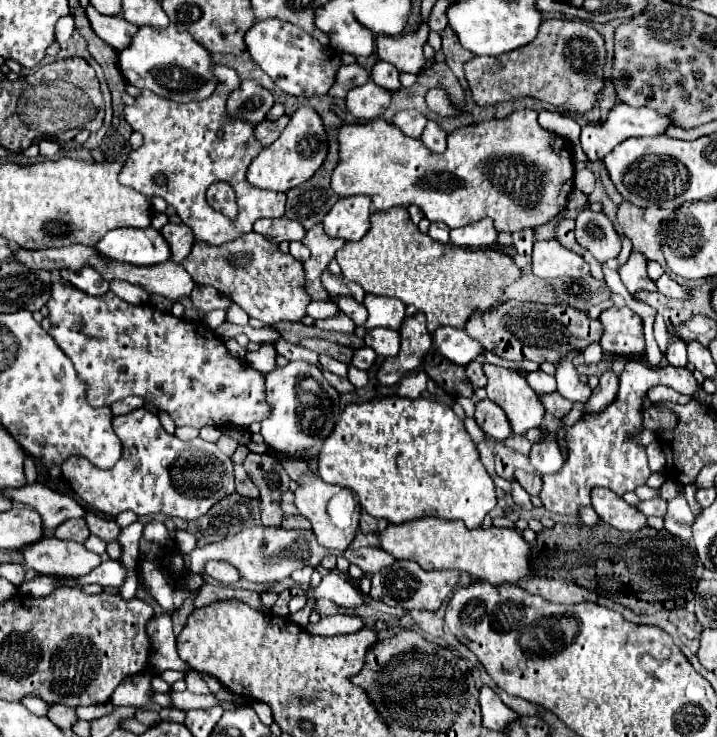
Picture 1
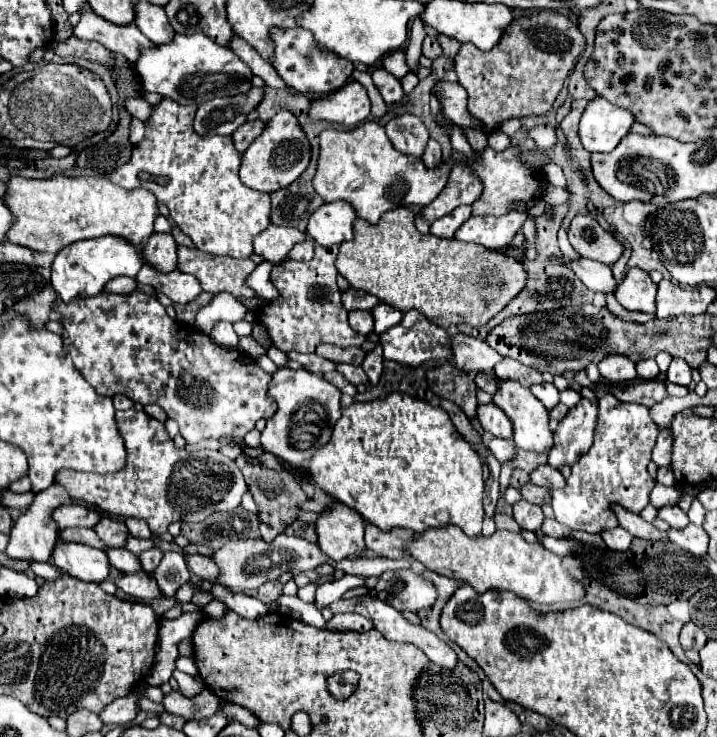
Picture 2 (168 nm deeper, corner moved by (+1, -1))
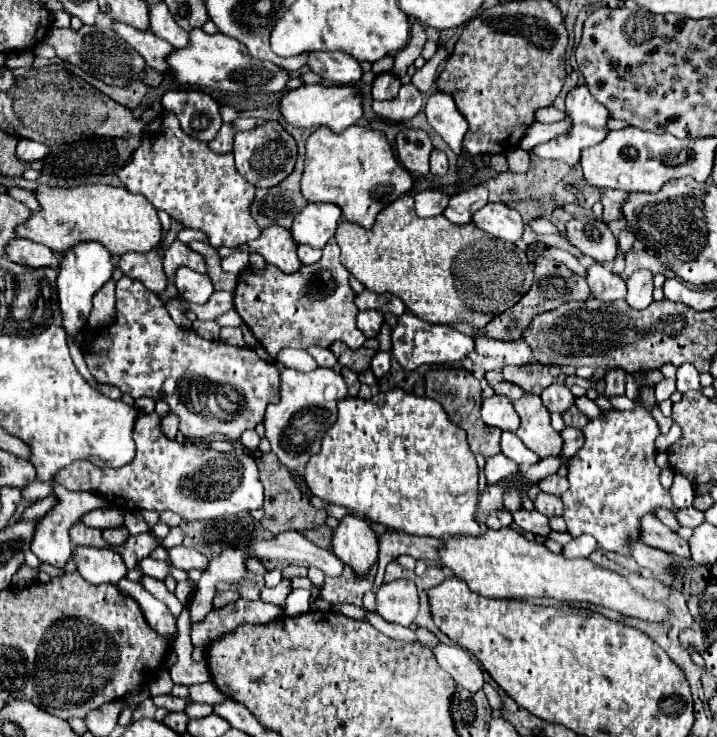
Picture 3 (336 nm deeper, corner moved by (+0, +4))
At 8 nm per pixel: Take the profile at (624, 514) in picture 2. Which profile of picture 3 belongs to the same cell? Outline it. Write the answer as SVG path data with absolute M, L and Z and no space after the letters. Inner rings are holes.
M646 514L642 518L642 540L648 546L660 548L668 554L674 554L678 558L690 558L690 546L688 540L680 538L676 532L666 528L656 516Z

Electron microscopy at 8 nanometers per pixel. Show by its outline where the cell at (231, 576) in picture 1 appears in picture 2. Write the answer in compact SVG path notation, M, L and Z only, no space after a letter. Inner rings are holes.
M191 555L191 557L187 557L187 561L189 561L191 571L193 571L197 577L207 579L207 581L215 581L215 577L217 577L219 569L217 569L217 565L215 565L215 561L213 561L211 557Z

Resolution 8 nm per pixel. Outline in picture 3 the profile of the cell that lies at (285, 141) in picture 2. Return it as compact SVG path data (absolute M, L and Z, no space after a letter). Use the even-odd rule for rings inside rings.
M266 122L260 128L238 132L234 136L234 150L232 150L232 154L236 158L238 172L252 186L260 186L260 180L262 180L262 188L272 188L272 186L280 184L294 170L296 140L278 122Z

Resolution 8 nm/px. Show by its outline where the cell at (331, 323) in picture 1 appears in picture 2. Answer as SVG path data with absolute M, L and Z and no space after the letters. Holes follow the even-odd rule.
M315 243L315 257L309 263L287 261L281 267L275 267L271 277L273 285L279 291L279 299L269 303L263 311L259 321L267 327L273 345L281 351L299 351L299 353L313 353L317 345L331 343L337 347L359 347L365 337L359 335L349 327L347 309L341 305L339 287L337 287L337 269L335 257L339 247L321 247Z

